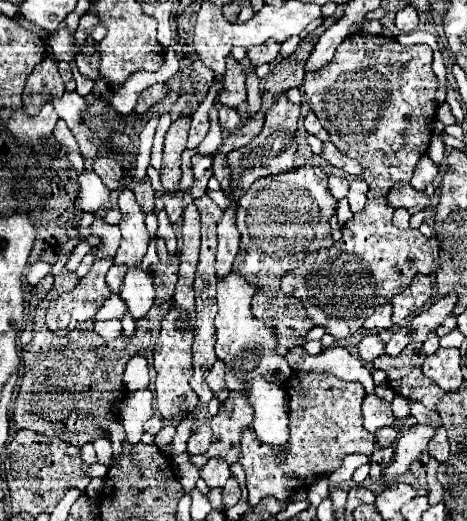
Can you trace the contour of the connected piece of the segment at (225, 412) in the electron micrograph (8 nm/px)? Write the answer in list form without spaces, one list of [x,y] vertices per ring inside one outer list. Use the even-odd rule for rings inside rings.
[[[229,392],[229,398],[221,404],[219,414],[211,418],[213,442],[205,454],[191,456],[195,466],[203,466],[209,458],[223,458],[229,464],[239,460],[239,440],[243,428],[251,426],[253,412],[247,400],[243,400],[243,392]]]

